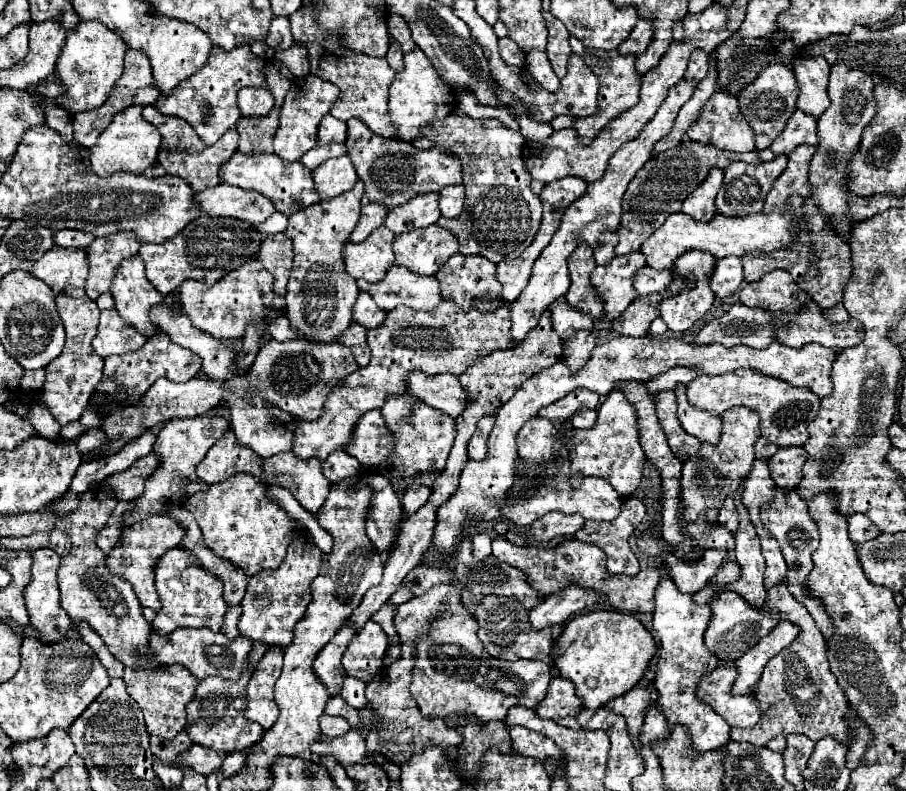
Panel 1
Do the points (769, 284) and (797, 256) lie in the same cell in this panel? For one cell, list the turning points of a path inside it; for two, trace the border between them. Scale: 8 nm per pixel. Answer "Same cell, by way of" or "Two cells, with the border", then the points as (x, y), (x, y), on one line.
Two cells, with the border (744, 283), (760, 280), (765, 274), (776, 269), (785, 270), (797, 282), (801, 290), (810, 294), (810, 297), (823, 310)

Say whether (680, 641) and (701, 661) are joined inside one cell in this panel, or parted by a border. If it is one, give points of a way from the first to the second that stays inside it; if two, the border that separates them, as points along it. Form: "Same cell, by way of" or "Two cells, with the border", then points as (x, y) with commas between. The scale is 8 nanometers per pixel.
Same cell, by way of (692, 652)

